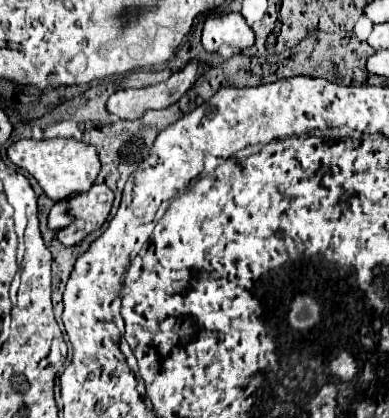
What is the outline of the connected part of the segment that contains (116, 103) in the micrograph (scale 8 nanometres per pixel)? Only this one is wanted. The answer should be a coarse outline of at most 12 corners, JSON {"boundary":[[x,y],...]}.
{"boundary":[[201,61],[165,83],[121,89],[107,109],[119,119],[137,119],[149,109],[177,103],[201,75]]}

